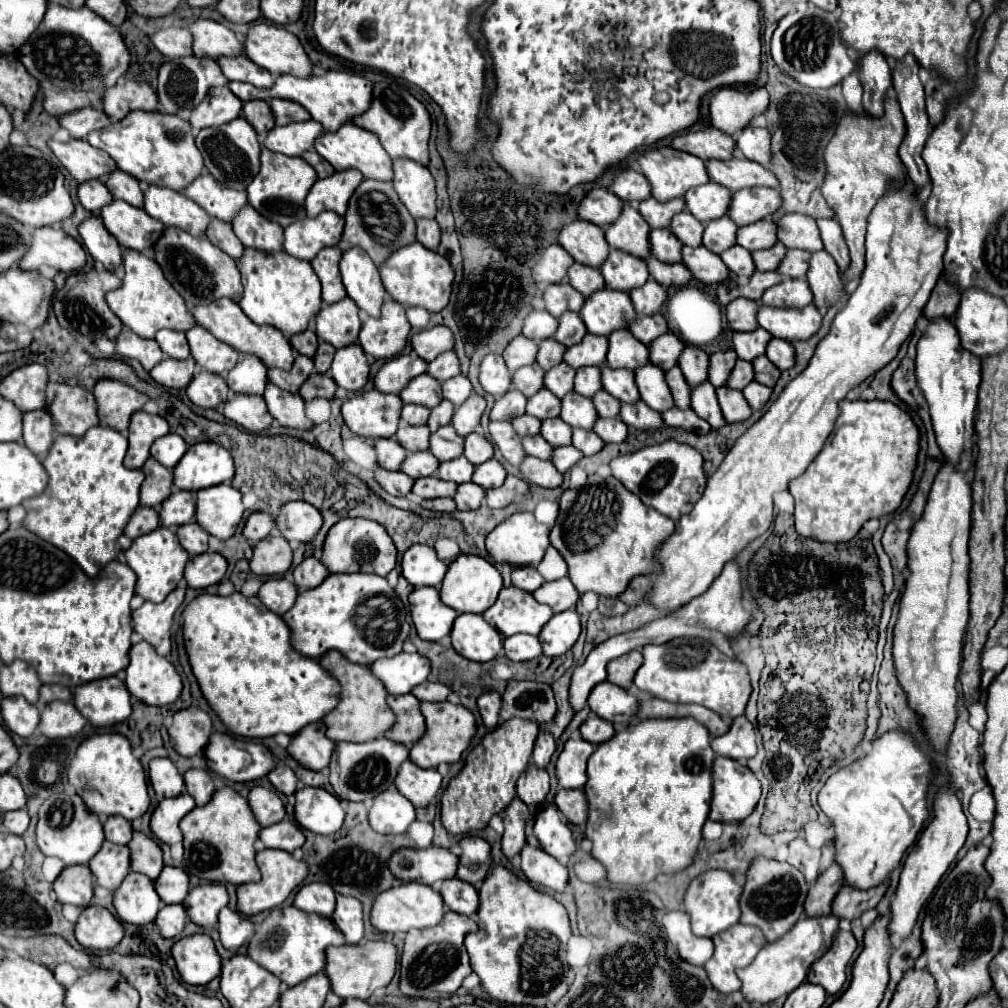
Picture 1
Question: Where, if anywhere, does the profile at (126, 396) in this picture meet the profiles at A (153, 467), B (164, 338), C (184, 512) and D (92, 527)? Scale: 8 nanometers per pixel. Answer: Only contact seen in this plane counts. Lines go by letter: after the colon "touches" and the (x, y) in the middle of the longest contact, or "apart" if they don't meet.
A: apart
B: apart
C: apart
D: touches (112, 428)

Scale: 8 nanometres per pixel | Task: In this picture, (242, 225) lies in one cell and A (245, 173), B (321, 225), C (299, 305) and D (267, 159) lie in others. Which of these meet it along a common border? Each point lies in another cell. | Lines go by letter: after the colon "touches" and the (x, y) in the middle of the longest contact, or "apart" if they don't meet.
A: apart
B: touches (283, 239)
C: touches (263, 251)
D: touches (266, 217)

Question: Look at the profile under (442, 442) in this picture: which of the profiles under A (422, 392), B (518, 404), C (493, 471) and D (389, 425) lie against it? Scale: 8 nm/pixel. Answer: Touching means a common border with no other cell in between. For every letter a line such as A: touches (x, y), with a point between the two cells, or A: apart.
A: apart
B: apart
C: apart
D: apart

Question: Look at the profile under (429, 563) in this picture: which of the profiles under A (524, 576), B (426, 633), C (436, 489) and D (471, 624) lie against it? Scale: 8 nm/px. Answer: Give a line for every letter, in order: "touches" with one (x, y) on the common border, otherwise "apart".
A: apart
B: touches (426, 586)
C: apart
D: apart

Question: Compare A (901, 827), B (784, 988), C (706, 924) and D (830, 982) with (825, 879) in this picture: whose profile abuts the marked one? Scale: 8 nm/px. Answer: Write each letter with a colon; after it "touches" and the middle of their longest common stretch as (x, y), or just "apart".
A: touches (841, 871)
B: touches (817, 917)
C: apart
D: apart

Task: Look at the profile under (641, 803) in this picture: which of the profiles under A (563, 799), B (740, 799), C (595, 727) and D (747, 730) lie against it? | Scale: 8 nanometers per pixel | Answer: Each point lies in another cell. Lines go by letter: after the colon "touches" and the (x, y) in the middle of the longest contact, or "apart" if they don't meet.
A: touches (587, 806)
B: touches (711, 786)
C: touches (606, 741)
D: touches (711, 747)

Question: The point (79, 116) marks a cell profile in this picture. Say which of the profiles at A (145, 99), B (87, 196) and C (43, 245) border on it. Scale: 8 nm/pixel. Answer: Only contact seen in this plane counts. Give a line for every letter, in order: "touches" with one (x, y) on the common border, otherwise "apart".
A: touches (107, 115)
B: apart
C: apart

